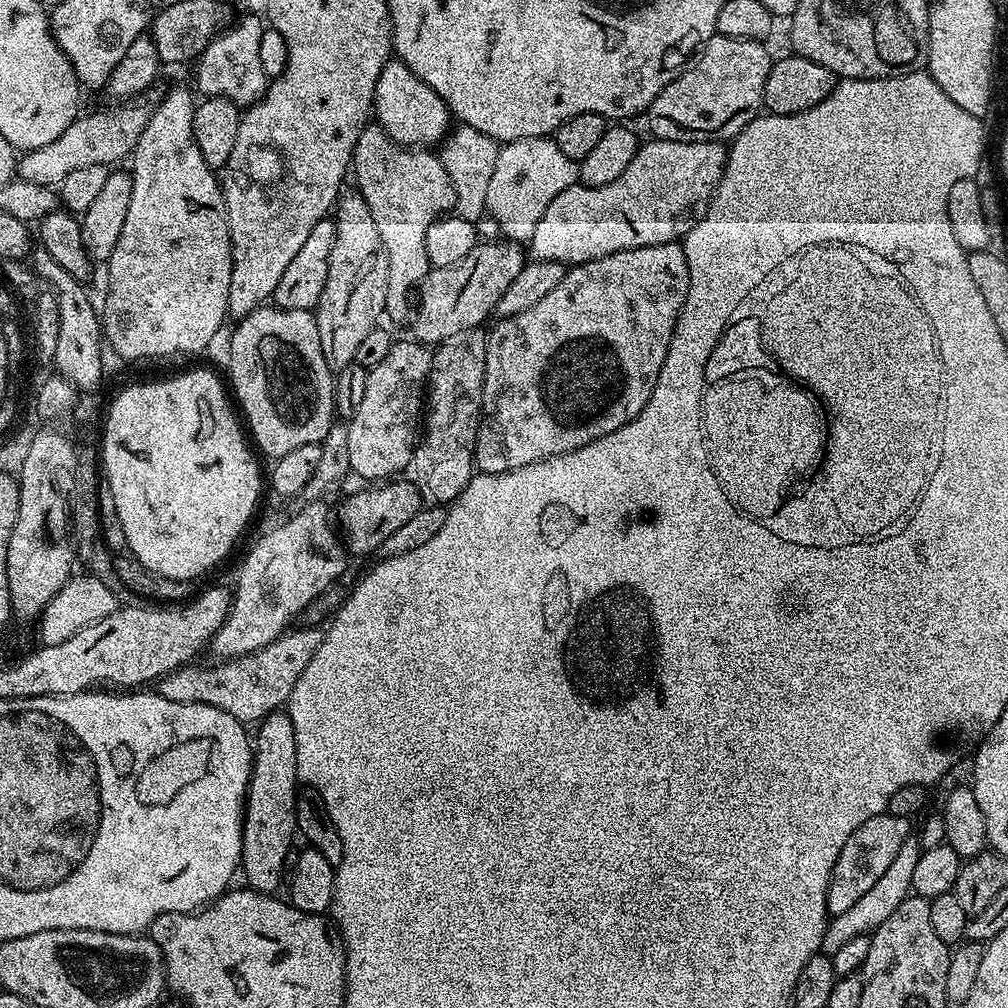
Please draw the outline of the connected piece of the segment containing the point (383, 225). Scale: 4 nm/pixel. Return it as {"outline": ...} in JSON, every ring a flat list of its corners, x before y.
{"outline":[[365,126,362,130,362,134,358,138,358,142,352,151,352,167,350,172,353,177,356,175,357,185,355,184,355,187,358,189,360,197,366,202,366,206,370,206,370,210,374,214,374,222,378,226,378,234,382,234,382,246,388,255,388,289,386,290,387,315,389,317,392,315,394,319,400,320,404,315,407,317,410,312,410,304,408,308,408,288,415,289,430,270,430,265,426,258,426,230,434,221,440,219,441,216,445,215,445,213,453,207,455,190,452,188,450,174,446,172,446,166,443,165,443,162,435,151,429,150,424,146,405,146,399,144,397,140,391,140,389,136,384,133,384,129,379,126]]}

